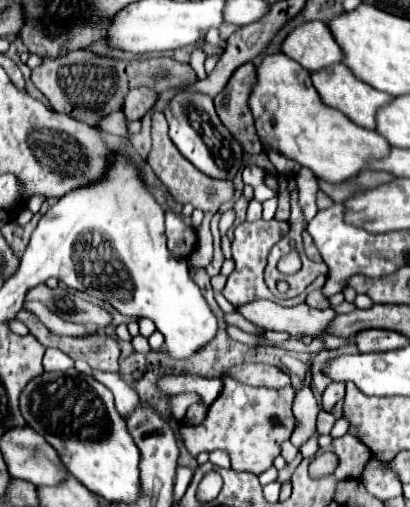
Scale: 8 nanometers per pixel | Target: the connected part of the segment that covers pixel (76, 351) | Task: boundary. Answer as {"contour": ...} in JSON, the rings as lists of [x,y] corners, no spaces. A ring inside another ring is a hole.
{"contour":[[[20,310],[16,314],[16,320],[28,326],[28,330],[46,346],[46,348],[58,348],[64,354],[68,354],[72,360],[86,360],[92,368],[102,372],[118,372],[118,356],[120,346],[106,334],[94,334],[88,338],[68,338],[68,336],[56,336],[48,332],[46,326],[40,324],[40,320]]]}

